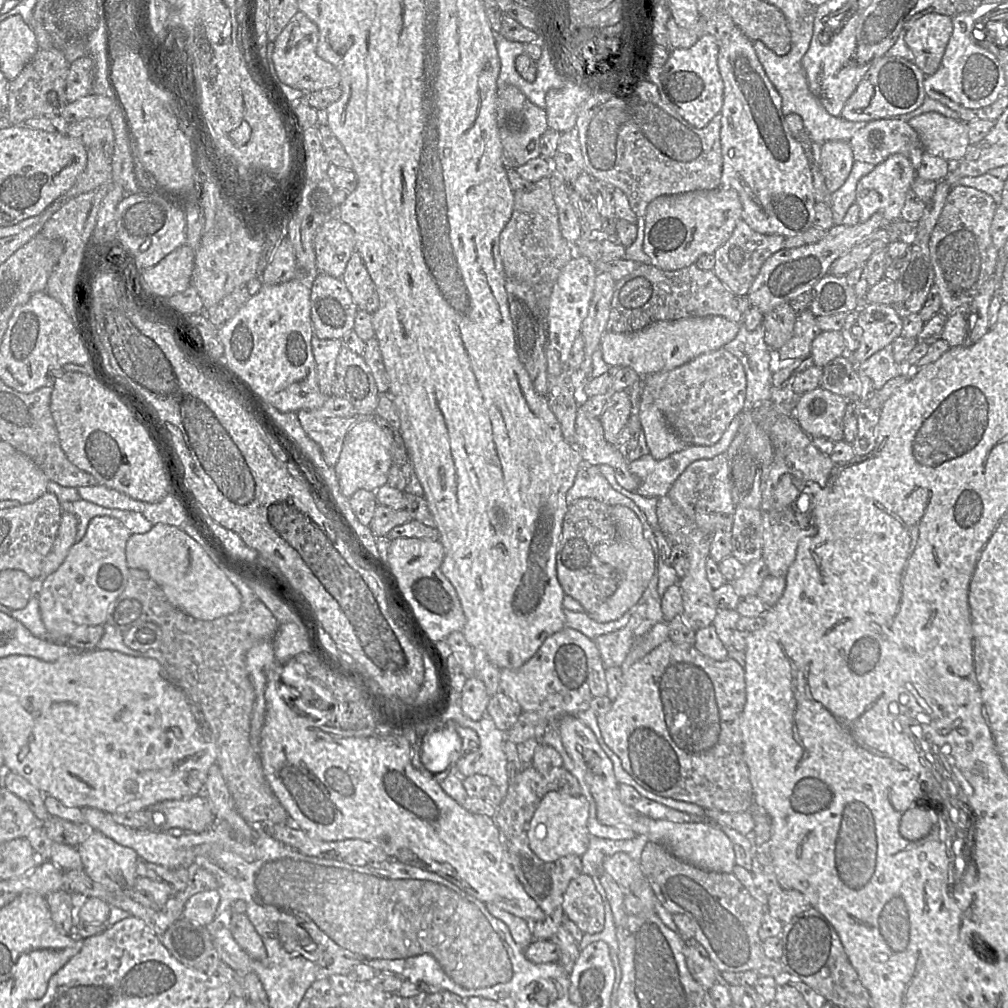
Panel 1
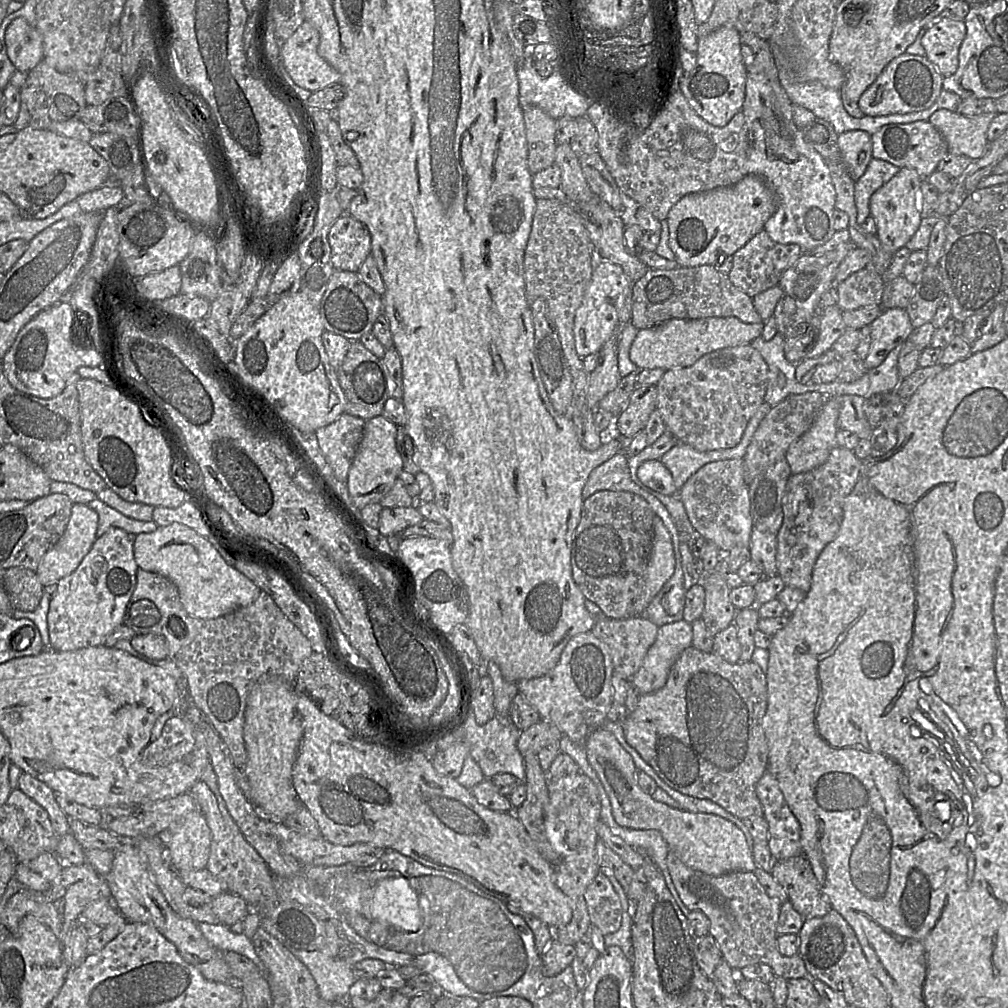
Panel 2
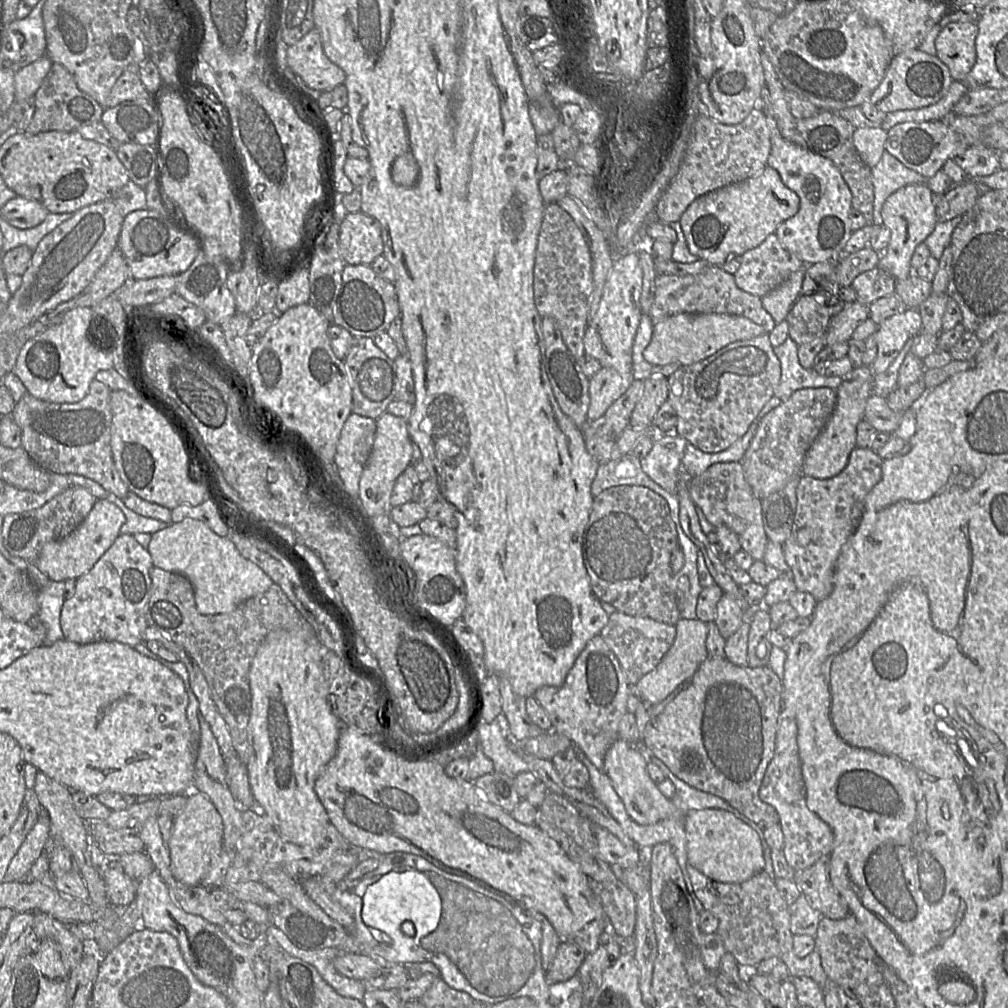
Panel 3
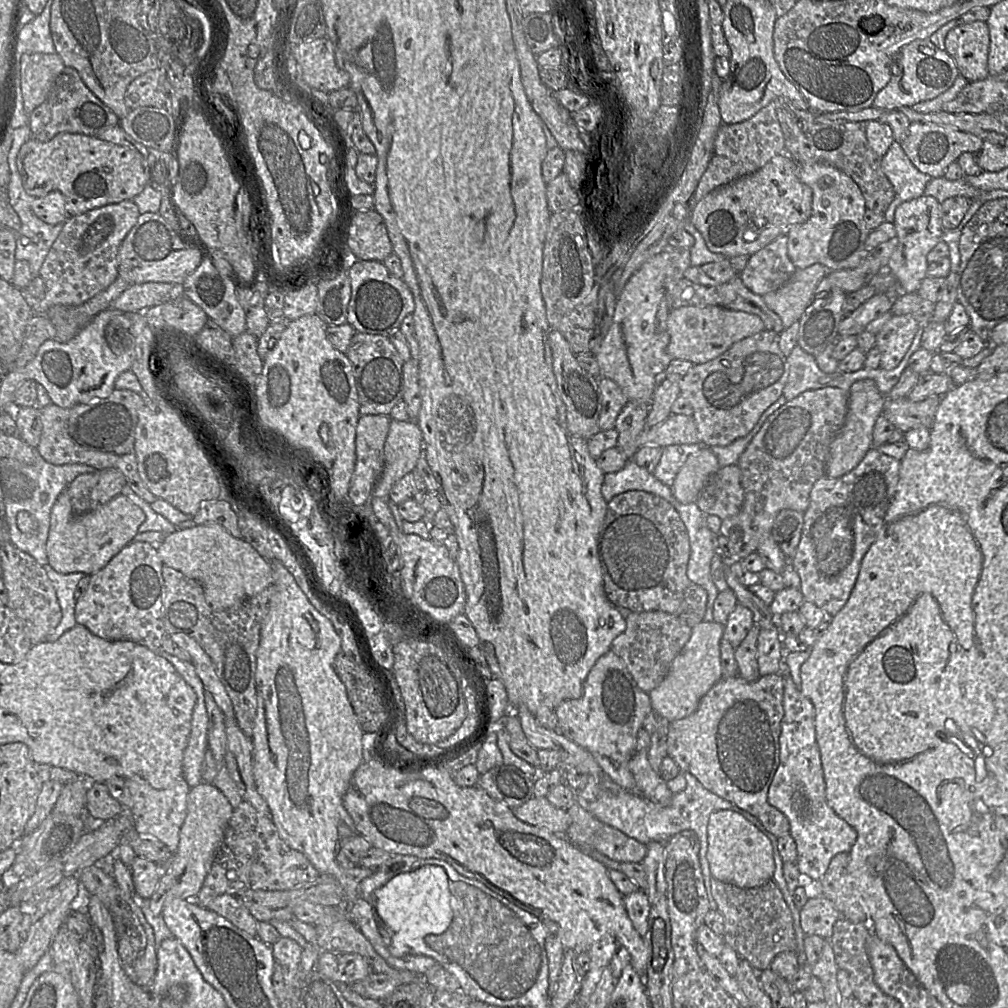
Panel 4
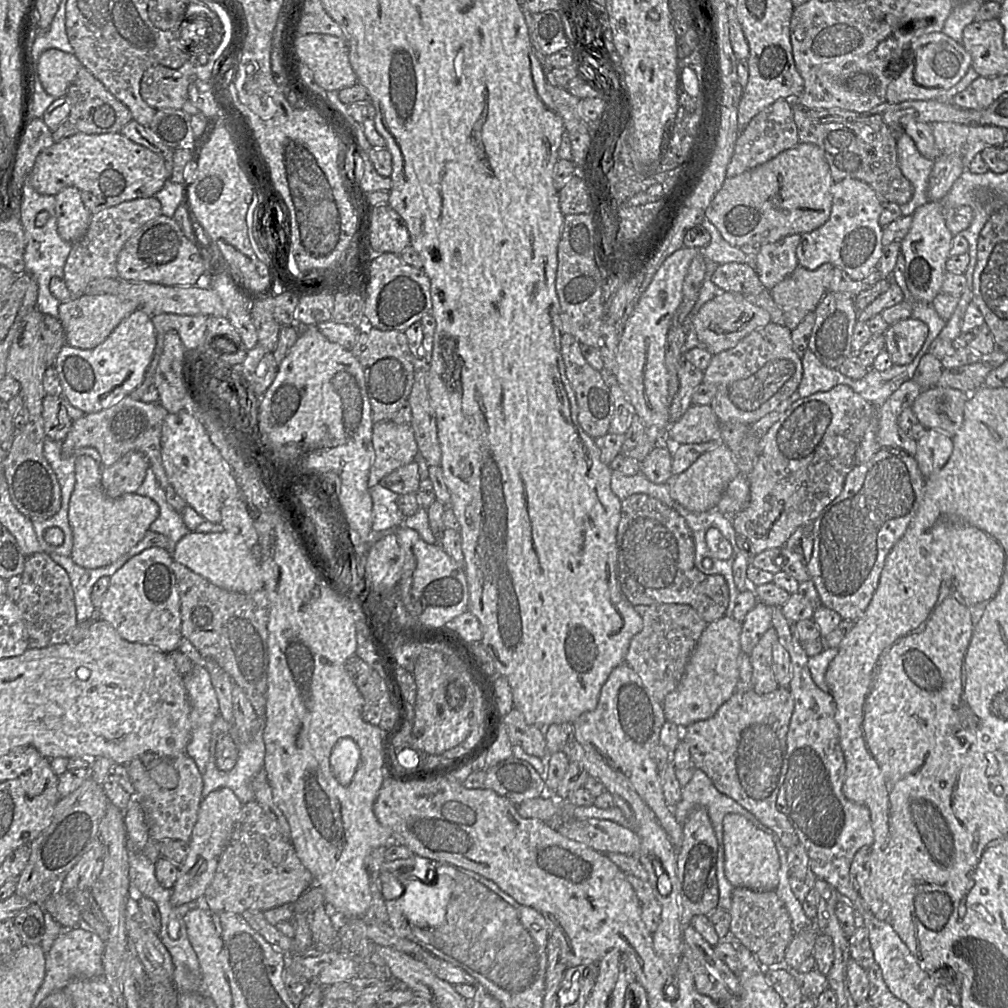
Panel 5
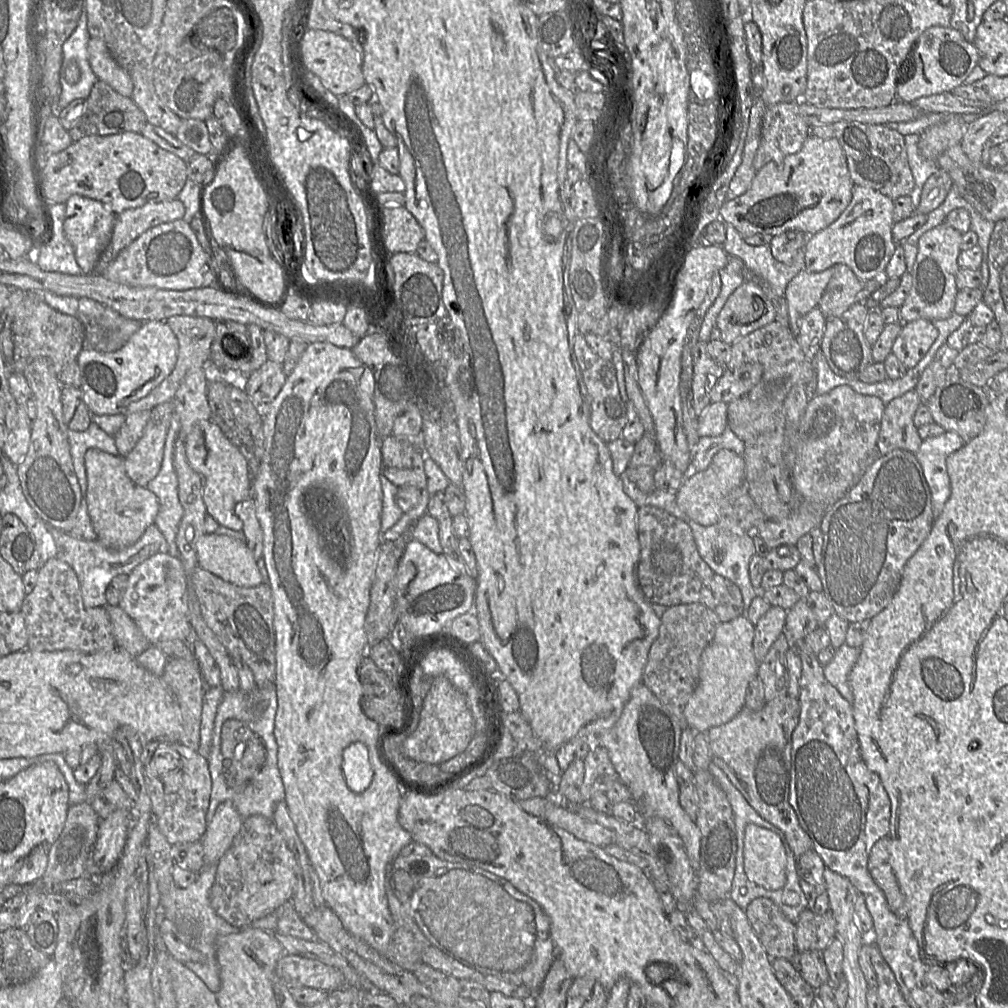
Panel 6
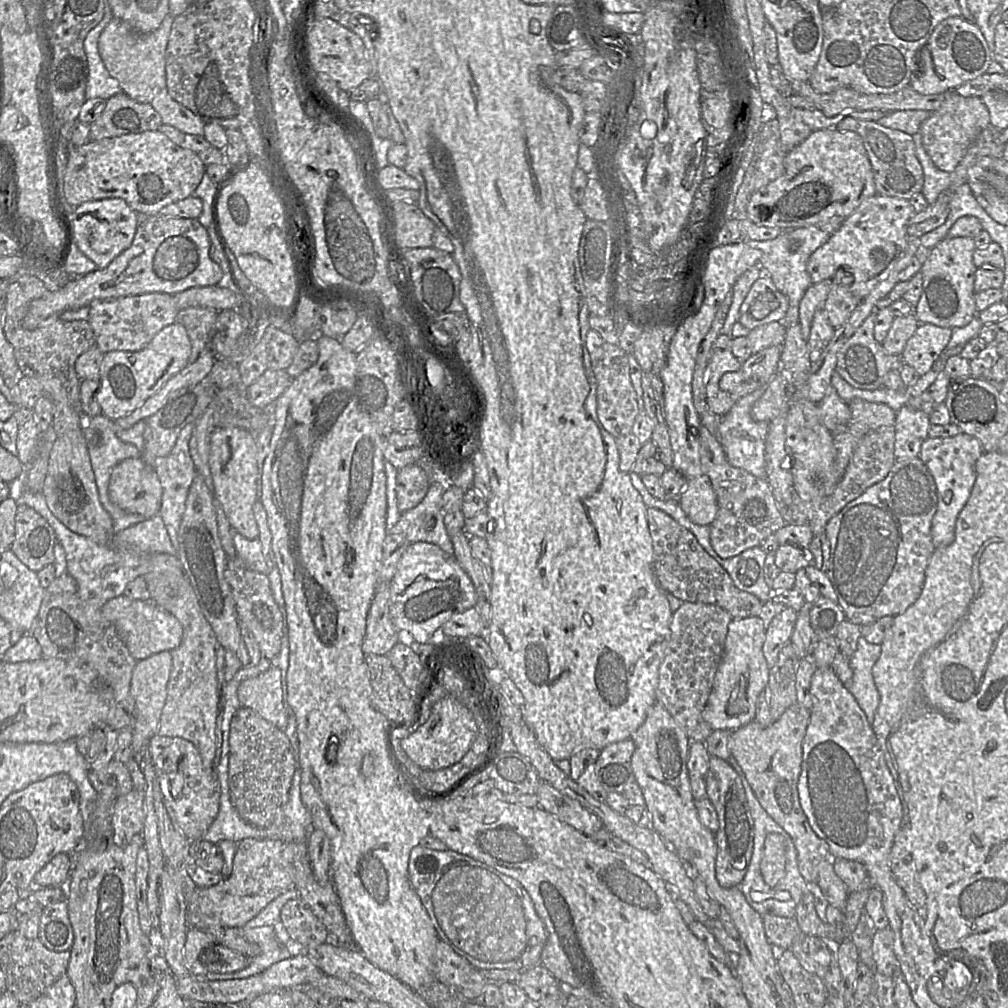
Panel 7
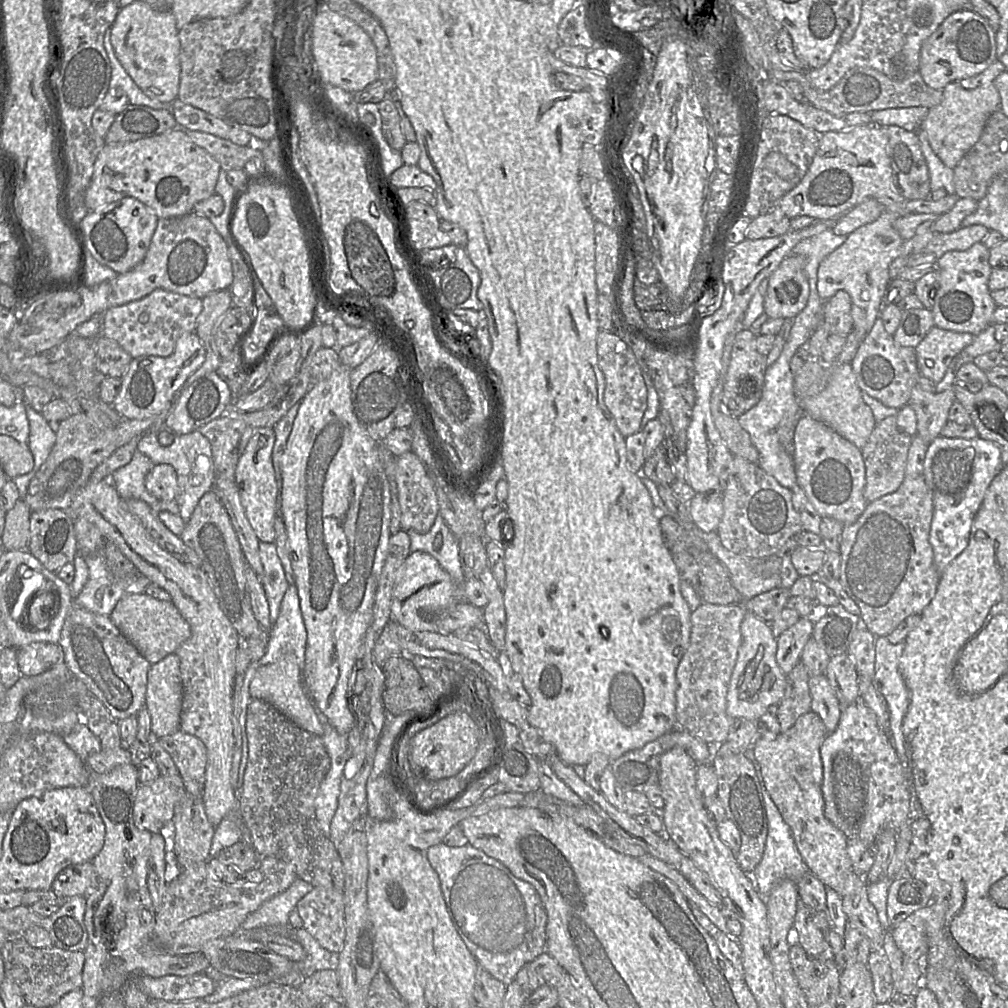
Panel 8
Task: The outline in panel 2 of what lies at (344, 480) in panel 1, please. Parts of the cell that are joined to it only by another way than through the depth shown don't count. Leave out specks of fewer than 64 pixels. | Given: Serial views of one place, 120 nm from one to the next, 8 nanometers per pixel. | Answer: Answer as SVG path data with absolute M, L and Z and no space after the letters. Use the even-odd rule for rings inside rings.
M383 415L365 420L361 441L352 460L347 487L352 502L361 510L370 503L380 503L393 487L403 468L403 460L396 445L397 425Z

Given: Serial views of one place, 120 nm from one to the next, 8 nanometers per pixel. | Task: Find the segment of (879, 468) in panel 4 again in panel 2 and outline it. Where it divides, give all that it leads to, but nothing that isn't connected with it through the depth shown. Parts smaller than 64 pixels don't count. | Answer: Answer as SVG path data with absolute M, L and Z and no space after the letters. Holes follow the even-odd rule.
M835 447L824 464L808 472L792 474L788 479L782 502L784 521L776 535L777 574L786 586L798 588L804 593L809 591L814 565L822 550L836 538L839 532L844 514L844 502L858 481L861 466L862 460L854 454L853 450Z

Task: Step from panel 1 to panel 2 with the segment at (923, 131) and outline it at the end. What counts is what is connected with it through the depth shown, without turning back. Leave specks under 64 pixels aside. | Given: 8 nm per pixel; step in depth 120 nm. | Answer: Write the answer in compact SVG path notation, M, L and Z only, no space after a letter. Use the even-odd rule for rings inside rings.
M940 109L934 112L928 122L945 139L948 153L962 155L973 160L981 158L989 144L986 133L996 113L978 116L964 116L958 112Z

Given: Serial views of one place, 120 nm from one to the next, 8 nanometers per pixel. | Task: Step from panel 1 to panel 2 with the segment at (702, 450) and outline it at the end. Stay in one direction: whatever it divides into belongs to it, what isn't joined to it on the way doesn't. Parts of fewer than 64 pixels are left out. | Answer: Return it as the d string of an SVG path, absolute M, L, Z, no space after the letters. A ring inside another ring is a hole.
M763 402L749 420L740 442L732 448L698 451L690 445L678 442L667 451L660 462L671 472L677 490L680 490L685 482L705 464L720 460L742 459L759 423L771 408L771 405Z

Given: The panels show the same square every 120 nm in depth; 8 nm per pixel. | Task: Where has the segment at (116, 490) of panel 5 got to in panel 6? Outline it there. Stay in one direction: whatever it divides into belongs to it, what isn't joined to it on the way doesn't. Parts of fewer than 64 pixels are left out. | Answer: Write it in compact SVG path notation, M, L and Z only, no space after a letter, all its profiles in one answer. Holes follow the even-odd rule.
M174 397L153 408L142 437L124 457L126 473L135 484L145 487L160 471L174 412Z

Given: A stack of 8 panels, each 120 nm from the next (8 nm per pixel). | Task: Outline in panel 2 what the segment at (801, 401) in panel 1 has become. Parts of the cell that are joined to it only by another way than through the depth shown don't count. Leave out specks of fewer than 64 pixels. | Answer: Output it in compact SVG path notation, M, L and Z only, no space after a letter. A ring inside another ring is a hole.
M856 395L842 396L842 404L837 420L839 430L850 431L861 439L870 438L873 427L864 413L865 402L865 397Z

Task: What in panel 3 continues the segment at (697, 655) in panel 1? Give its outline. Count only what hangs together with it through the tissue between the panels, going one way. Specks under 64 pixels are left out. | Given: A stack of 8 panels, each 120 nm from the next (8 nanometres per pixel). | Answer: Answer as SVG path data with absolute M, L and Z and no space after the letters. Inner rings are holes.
M708 657L675 692L659 704L651 705L641 742L689 786L723 799L761 828L779 824L776 810L760 799L759 789L774 756L782 689L781 679L768 666L739 667L725 658Z

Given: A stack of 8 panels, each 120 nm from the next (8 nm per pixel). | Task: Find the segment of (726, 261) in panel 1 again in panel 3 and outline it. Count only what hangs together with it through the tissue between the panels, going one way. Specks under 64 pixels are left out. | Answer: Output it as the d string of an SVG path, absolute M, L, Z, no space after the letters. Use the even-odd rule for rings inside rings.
M773 233L768 235L767 238L759 246L746 251L740 256L740 266L734 273L735 283L741 290L745 292L763 297L781 285L785 280L789 278L791 274L803 268L804 265L811 264L805 264L798 257L783 248L779 238L775 233Z

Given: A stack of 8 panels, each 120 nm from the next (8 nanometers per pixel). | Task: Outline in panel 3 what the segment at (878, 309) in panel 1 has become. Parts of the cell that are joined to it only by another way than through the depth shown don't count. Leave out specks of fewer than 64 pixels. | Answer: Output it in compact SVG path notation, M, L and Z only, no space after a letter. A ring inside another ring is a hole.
M907 309L882 321L875 332L877 356L870 366L874 375L884 372L908 339L920 333L922 318L917 309Z

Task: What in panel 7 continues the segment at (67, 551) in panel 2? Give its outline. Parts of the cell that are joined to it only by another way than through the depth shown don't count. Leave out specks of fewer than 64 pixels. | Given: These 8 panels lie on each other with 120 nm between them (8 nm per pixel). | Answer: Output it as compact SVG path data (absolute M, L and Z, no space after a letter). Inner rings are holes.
M128 458L118 463L110 476L108 495L123 510L145 516L158 514L162 485L155 469L142 458Z

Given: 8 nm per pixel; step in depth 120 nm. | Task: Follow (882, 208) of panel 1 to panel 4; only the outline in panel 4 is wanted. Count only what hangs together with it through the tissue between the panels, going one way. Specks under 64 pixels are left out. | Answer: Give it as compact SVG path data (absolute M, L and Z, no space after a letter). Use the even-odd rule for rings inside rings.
M922 195L901 203L895 210L893 224L898 244L887 263L902 291L916 293L922 281L928 277L928 253L941 241L945 231L942 225L941 203L932 196Z

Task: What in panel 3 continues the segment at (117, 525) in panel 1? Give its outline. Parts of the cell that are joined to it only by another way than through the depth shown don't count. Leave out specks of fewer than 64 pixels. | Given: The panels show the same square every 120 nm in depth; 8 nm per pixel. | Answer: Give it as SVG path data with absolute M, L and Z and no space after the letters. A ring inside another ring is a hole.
M120 534L95 565L86 574L76 579L75 593L65 600L60 614L63 639L77 644L115 641L132 647L145 643L144 632L149 627L146 620L146 607L151 595L150 571L153 567L147 549L132 535Z

